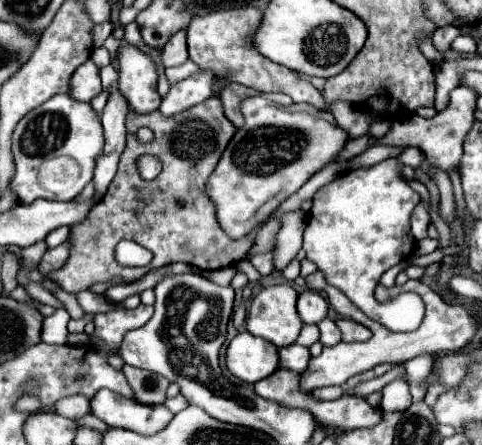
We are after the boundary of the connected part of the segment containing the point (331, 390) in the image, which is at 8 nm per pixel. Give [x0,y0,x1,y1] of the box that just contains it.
[313,387,343,401]

